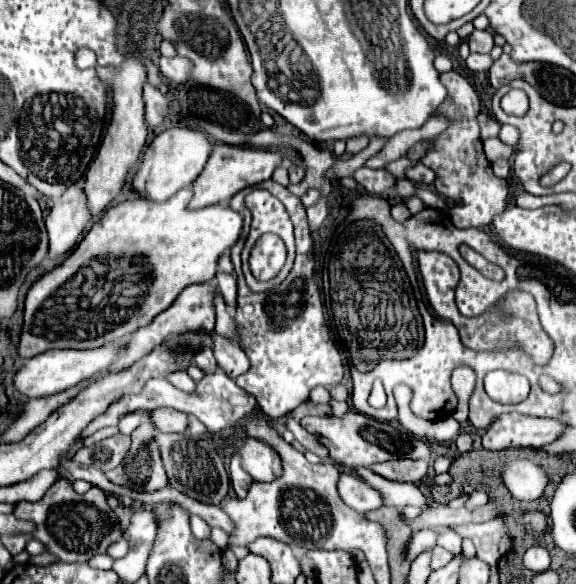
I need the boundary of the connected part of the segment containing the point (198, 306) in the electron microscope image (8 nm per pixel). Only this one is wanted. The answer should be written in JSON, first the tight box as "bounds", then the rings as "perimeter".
{"bounds":[110,283,216,371],"perimeter":[[[212,283],[208,285],[188,285],[188,289],[184,289],[184,293],[180,293],[180,297],[164,311],[160,313],[150,325],[138,329],[136,333],[132,333],[128,337],[128,345],[126,349],[120,353],[120,357],[116,359],[116,363],[110,367],[110,371],[120,371],[130,367],[134,361],[138,361],[140,357],[144,357],[146,353],[150,353],[152,349],[156,349],[158,345],[162,345],[168,337],[178,335],[178,333],[186,333],[186,331],[196,331],[196,329],[214,329],[216,323],[216,305],[214,305],[214,295],[216,295],[216,287]]]}

